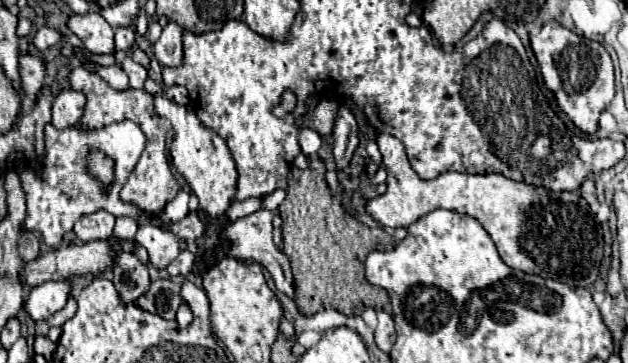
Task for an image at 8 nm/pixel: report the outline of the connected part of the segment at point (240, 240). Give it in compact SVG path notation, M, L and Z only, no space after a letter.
M258 210L246 218L240 218L236 220L234 224L226 226L220 234L224 240L230 242L230 248L228 248L228 256L234 258L234 260L240 260L244 264L260 264L264 266L272 280L276 282L276 288L280 292L284 292L286 296L294 296L294 286L292 286L292 272L290 272L290 262L286 260L286 256L274 246L272 242L272 212L268 210Z

